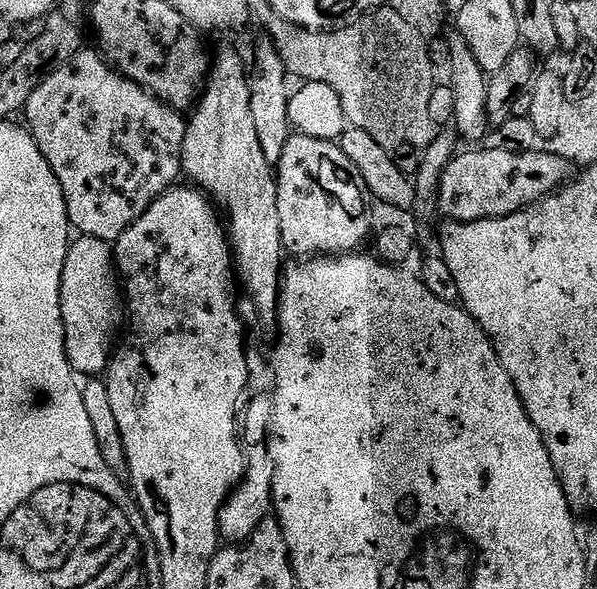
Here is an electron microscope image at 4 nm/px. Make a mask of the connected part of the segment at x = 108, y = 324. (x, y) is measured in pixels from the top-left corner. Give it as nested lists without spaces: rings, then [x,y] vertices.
[[[79,236],[68,245],[61,304],[65,352],[72,370],[79,376],[102,375],[113,353],[111,341],[115,338],[115,317],[121,314],[121,283],[115,269],[112,243]]]

